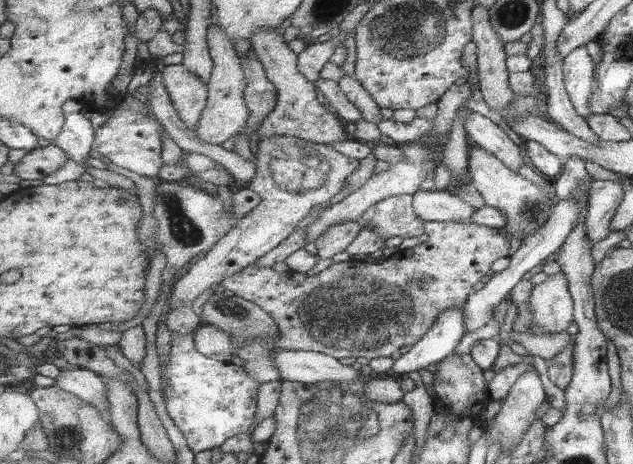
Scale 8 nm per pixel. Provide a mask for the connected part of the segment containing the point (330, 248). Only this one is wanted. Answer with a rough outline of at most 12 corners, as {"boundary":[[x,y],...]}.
{"boundary":[[356,220],[334,224],[317,240],[319,258],[332,258],[360,235]]}

